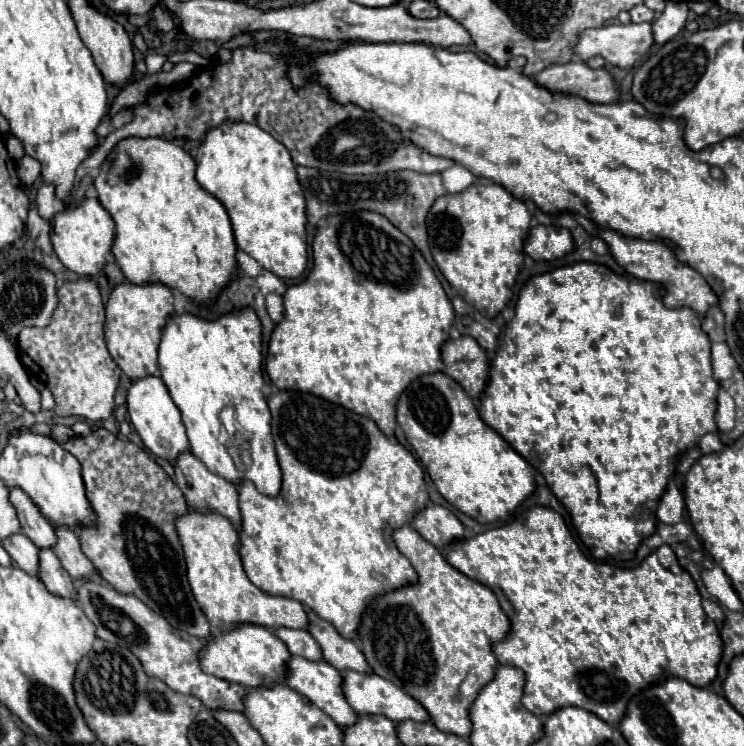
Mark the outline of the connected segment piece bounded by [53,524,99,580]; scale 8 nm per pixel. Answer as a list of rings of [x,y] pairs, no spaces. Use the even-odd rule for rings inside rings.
[[[63,524],[53,526],[53,530],[55,530],[55,536],[57,536],[57,544],[53,546],[53,552],[61,560],[63,568],[71,574],[71,578],[79,580],[79,578],[85,578],[85,576],[99,576],[97,570],[93,568],[93,564],[81,552],[81,546],[79,546],[75,532],[71,528],[63,526]]]

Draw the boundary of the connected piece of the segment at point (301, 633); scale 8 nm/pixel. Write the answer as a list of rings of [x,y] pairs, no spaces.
[[[275,628],[273,630],[279,640],[289,648],[293,656],[303,656],[307,660],[323,660],[321,650],[313,636],[307,630],[293,630],[293,628]]]

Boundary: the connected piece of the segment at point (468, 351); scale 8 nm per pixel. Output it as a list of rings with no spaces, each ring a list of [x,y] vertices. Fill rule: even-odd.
[[[461,336],[457,340],[449,338],[441,348],[441,358],[445,364],[443,372],[447,376],[451,376],[453,380],[457,380],[469,396],[477,396],[483,392],[483,388],[487,384],[487,374],[489,374],[489,360],[487,360],[485,352],[481,350],[481,346],[477,344],[475,338],[471,338],[471,336]]]

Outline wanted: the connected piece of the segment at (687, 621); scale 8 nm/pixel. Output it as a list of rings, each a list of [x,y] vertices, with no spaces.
[[[533,506],[533,508],[527,508],[527,510],[519,512],[511,522],[507,522],[503,526],[497,526],[497,528],[491,528],[487,532],[475,534],[471,538],[457,538],[457,540],[453,540],[451,544],[447,544],[441,550],[441,554],[443,554],[443,558],[453,568],[457,568],[461,574],[469,576],[471,580],[481,582],[483,586],[489,586],[495,592],[495,596],[499,598],[501,610],[507,614],[507,618],[511,622],[511,630],[509,630],[509,634],[503,640],[493,642],[491,648],[493,648],[493,654],[497,656],[499,664],[515,666],[515,668],[521,668],[525,672],[525,688],[523,688],[521,704],[529,712],[533,712],[535,716],[539,716],[539,718],[543,718],[543,716],[547,716],[553,710],[563,708],[563,706],[579,706],[579,708],[585,708],[587,712],[593,712],[595,716],[599,716],[601,720],[605,720],[609,724],[617,724],[623,718],[623,714],[625,714],[625,708],[627,708],[629,698],[635,692],[639,692],[641,688],[645,688],[645,686],[657,682],[659,678],[663,678],[661,674],[683,678],[683,680],[687,680],[693,686],[707,686],[715,678],[715,674],[717,674],[717,662],[719,662],[721,652],[723,652],[717,624],[705,616],[703,606],[701,606],[701,596],[697,592],[695,582],[679,566],[679,562],[677,562],[677,558],[675,558],[675,554],[673,554],[673,550],[669,546],[657,548],[655,552],[651,552],[635,568],[621,568],[619,564],[605,562],[605,560],[591,562],[589,558],[585,558],[581,554],[581,550],[579,550],[575,538],[571,536],[571,532],[569,532],[569,528],[567,528],[567,524],[565,524],[565,520],[563,520],[561,514],[557,514],[555,510],[551,510],[547,506]]]

